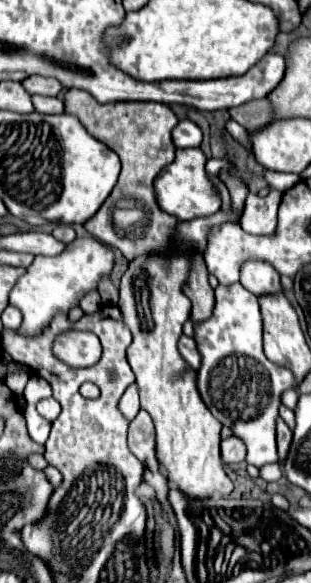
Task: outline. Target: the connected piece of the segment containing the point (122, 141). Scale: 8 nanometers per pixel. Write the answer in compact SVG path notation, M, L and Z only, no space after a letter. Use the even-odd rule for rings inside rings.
M69 89L65 93L67 113L75 113L79 119L83 119L83 125L91 135L95 135L99 141L103 141L107 147L111 147L121 157L121 175L119 181L107 197L107 201L101 205L99 213L91 217L85 223L85 229L95 235L95 239L113 245L119 249L129 261L131 257L137 257L139 253L163 253L167 249L167 241L171 241L171 229L175 229L177 219L171 215L165 215L155 205L153 197L153 179L159 175L163 167L167 167L175 159L175 145L171 139L171 131L179 123L177 115L171 111L165 103L105 103L101 105L91 97L91 93L83 89ZM115 211L129 213L129 221L117 223Z

